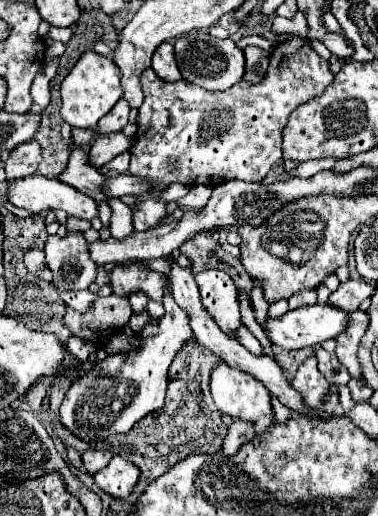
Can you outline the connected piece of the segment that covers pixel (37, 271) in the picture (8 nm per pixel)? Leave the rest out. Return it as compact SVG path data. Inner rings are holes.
M28 249L24 255L24 265L30 273L40 277L42 281L52 281L52 273L48 271L48 265L44 263L44 251L42 249Z

